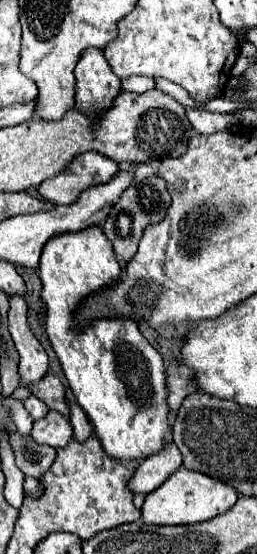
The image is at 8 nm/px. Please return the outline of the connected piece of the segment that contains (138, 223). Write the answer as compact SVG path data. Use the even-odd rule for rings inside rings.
M152 176L148 180L132 184L132 188L128 188L128 192L124 192L124 196L116 202L116 208L112 208L112 212L108 214L108 220L102 224L102 230L104 230L106 238L110 240L112 250L122 266L126 266L128 260L134 258L138 242L144 234L144 228L148 224L162 222L168 206L170 206L170 194L168 194L166 184L160 176Z

